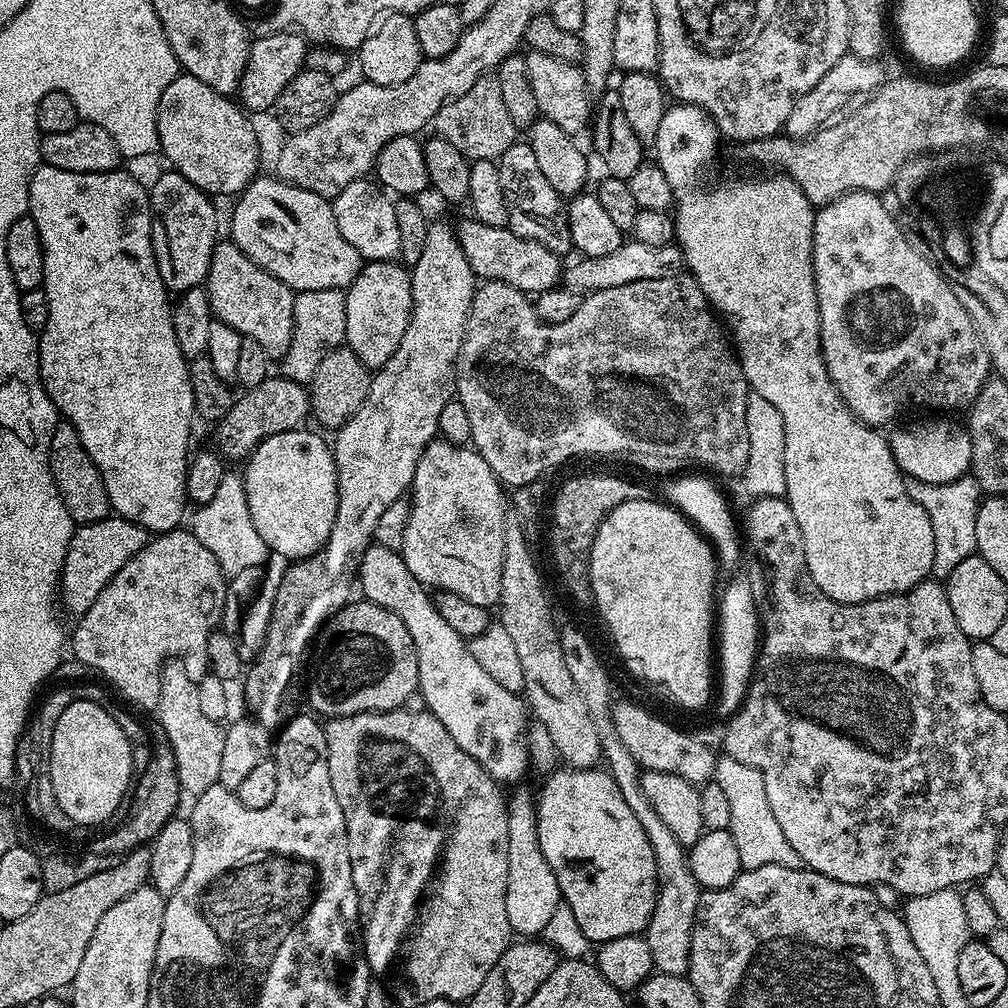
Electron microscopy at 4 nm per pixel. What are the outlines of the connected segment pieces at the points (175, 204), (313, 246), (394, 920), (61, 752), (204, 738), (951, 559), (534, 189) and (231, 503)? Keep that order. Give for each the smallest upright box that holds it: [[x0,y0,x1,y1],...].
[[150,170,218,294],[231,174,362,293],[324,707,514,1002],[46,700,134,825],[154,658,224,797],[907,474,982,578],[498,142,572,254],[192,472,270,578]]

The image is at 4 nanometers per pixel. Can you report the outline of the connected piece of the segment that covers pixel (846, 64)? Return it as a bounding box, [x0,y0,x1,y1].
[783,54,886,140]

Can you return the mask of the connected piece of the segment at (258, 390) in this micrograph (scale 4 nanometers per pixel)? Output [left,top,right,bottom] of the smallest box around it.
[215,374,312,461]

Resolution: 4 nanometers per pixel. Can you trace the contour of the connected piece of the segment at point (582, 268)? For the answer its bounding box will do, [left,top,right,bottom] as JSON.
[563,238,684,294]

